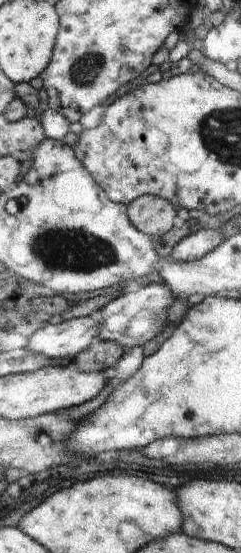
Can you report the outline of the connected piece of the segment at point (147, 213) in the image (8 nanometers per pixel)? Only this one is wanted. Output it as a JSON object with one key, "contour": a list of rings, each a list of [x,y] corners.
{"contour":[[[146,194],[127,204],[128,217],[144,234],[162,235],[172,229],[176,209],[167,199]]]}

